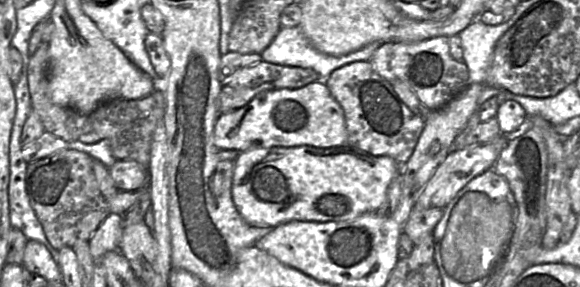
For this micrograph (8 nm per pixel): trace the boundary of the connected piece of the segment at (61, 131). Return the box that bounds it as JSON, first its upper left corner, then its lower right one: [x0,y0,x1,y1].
[27,41,164,168]

